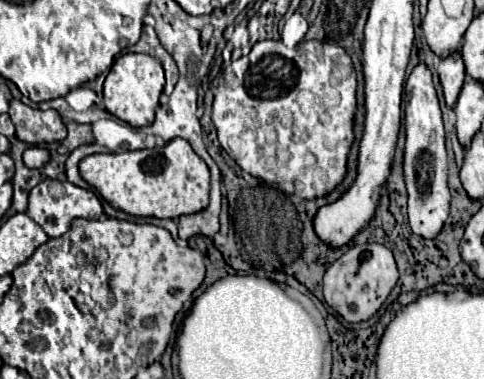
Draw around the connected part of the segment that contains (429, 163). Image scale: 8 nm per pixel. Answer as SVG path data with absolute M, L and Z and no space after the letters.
M417 65L405 85L405 185L407 185L407 215L409 227L423 239L433 239L443 229L449 215L449 185L447 185L447 153L445 153L445 131L441 121L439 99L431 81L431 71L425 65Z

